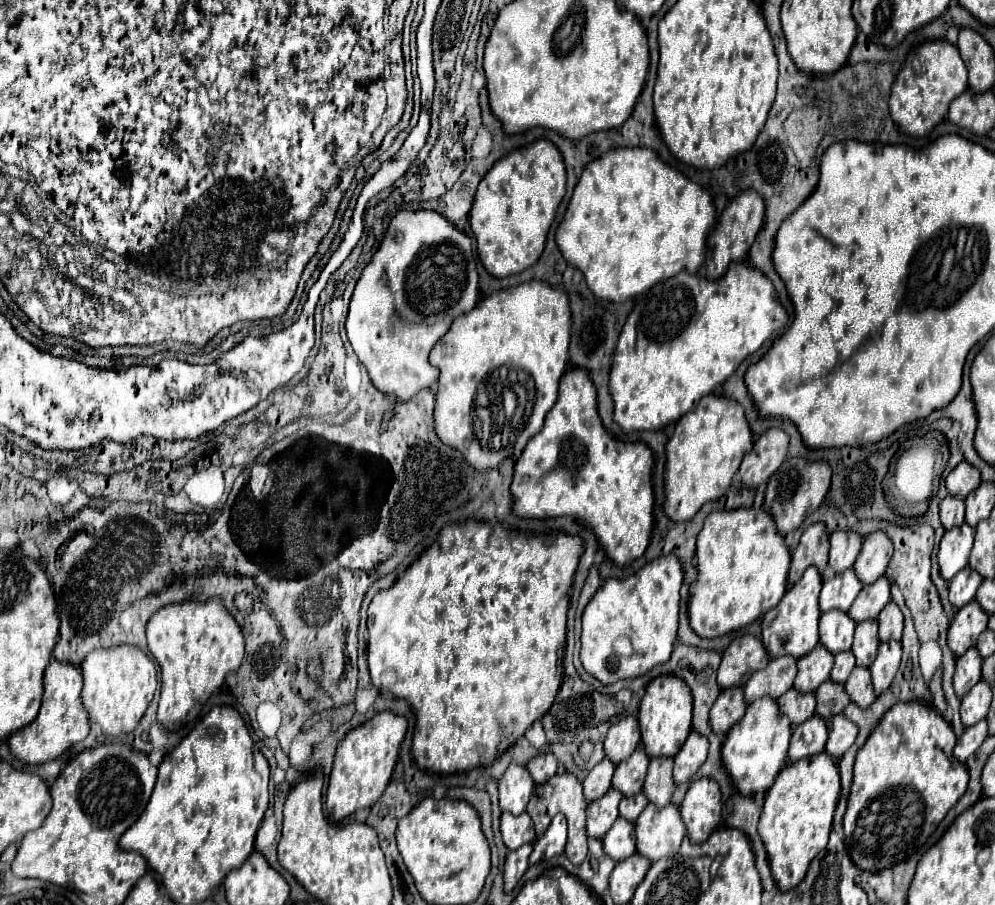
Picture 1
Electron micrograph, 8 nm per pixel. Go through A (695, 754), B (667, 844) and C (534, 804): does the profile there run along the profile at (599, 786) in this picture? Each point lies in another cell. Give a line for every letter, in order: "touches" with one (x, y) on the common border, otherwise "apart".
A: apart
B: apart
C: touches (583, 793)

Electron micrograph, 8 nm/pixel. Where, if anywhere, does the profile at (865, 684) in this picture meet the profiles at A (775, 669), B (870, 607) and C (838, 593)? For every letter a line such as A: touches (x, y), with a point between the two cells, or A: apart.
A: apart
B: apart
C: apart

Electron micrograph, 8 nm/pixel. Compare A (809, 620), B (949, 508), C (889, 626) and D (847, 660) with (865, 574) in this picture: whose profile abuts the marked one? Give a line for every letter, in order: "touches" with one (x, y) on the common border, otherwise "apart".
A: apart
B: apart
C: apart
D: apart

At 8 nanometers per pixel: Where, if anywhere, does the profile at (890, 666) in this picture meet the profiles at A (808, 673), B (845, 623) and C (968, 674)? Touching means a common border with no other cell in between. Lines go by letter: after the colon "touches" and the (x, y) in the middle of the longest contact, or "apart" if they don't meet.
A: apart
B: apart
C: apart

